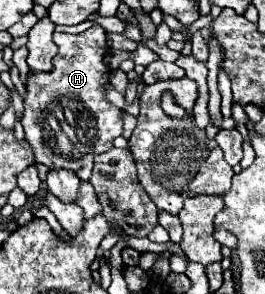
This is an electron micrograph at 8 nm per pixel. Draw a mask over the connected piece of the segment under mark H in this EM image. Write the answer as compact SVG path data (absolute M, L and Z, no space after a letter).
M95 23L79 35L55 33L53 41L59 47L53 69L49 73L29 73L27 77L25 115L21 123L37 163L43 163L51 171L69 169L87 181L93 169L93 157L109 151L113 139L123 133L123 111L105 97L111 73L105 63L105 55L109 53L107 33Z

